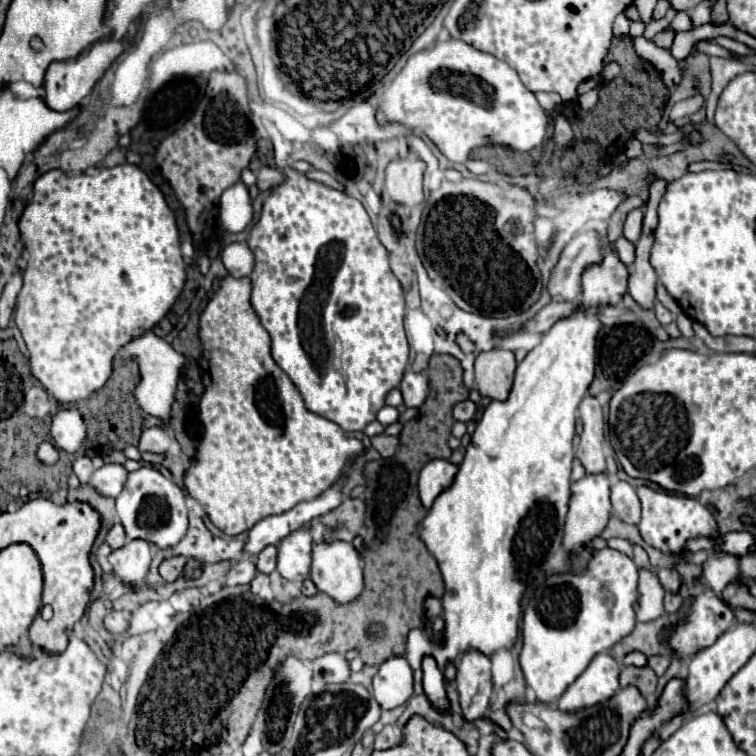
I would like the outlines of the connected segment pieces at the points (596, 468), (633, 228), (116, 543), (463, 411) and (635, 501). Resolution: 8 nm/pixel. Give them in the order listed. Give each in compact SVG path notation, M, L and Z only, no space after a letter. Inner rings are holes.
M585 396L579 410L581 410L581 420L583 420L583 434L581 434L581 442L575 456L579 458L587 474L601 474L607 470L605 456L601 450L601 442L603 442L601 406L597 398Z
M637 208L637 210L631 210L627 220L625 220L625 226L623 226L623 236L635 244L639 240L639 234L641 234L641 224L643 224L643 210Z
M115 524L109 534L107 534L107 544L111 546L111 550L117 550L117 548L123 548L127 544L127 536L125 536L125 530L121 524Z
M465 400L465 402L459 402L455 408L453 408L453 418L457 422L469 422L473 416L475 416L475 404L471 400Z
M613 482L611 486L611 502L615 508L615 514L627 522L627 524L639 524L641 520L641 506L639 506L639 498L635 494L635 488L629 486L627 482Z

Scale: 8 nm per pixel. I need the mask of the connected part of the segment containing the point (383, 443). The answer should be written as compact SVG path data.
M381 434L381 436L371 438L371 444L373 444L373 448L375 448L383 458L391 458L391 456L399 450L399 436Z

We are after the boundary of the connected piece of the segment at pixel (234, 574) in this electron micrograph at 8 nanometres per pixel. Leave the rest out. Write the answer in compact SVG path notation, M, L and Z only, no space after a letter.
M243 558L239 564L235 564L229 570L229 584L249 584L257 574L259 574L259 570L257 570L255 562L249 558Z

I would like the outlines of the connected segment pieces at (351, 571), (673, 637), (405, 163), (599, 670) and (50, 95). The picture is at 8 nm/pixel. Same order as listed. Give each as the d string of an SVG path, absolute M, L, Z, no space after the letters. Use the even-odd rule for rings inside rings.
M333 540L331 544L317 542L313 550L313 568L311 568L311 580L315 582L317 590L325 592L329 598L333 598L337 604L349 604L357 600L363 592L363 568L357 550L353 544Z
M701 576L683 582L677 592L665 592L665 612L667 614L675 614L675 608L683 608L685 602L691 602L689 612L675 626L665 626L659 632L661 642L673 652L673 658L677 660L693 658L699 650L711 646L723 632L727 632L737 622L733 608L723 600L721 594L717 594L709 584L705 584Z
M395 160L387 166L387 192L389 196L405 206L415 208L423 202L423 170L425 164L421 160Z
M607 652L597 654L587 670L565 690L557 708L563 712L579 712L609 700L619 692L619 666Z
M103 38L91 46L91 50L77 58L77 60L65 60L65 62L53 62L45 74L45 102L53 110L71 110L77 104L83 102L85 96L89 96L95 88L95 84L103 78L103 74L109 70L109 66L125 52L125 44L121 40Z

